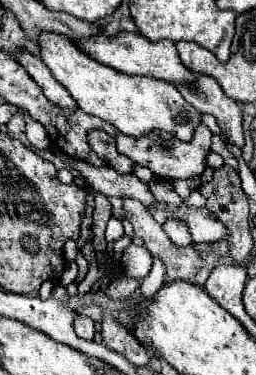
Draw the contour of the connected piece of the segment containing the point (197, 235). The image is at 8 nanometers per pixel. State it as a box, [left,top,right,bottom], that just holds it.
[150,203,228,243]

